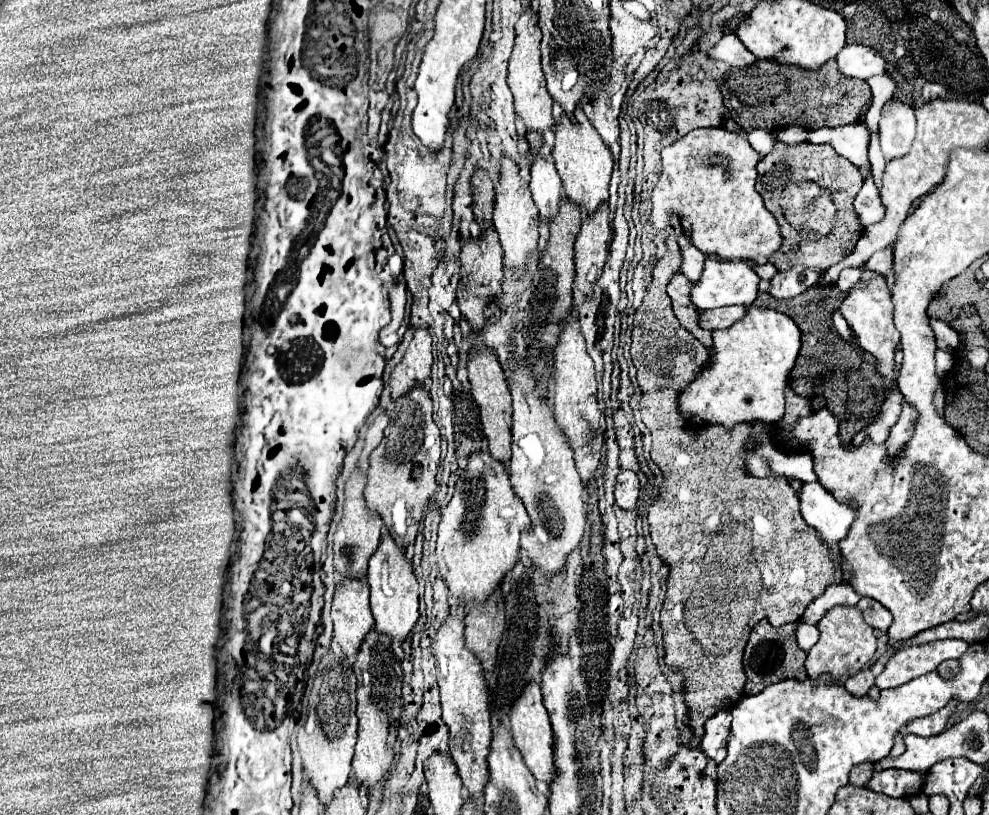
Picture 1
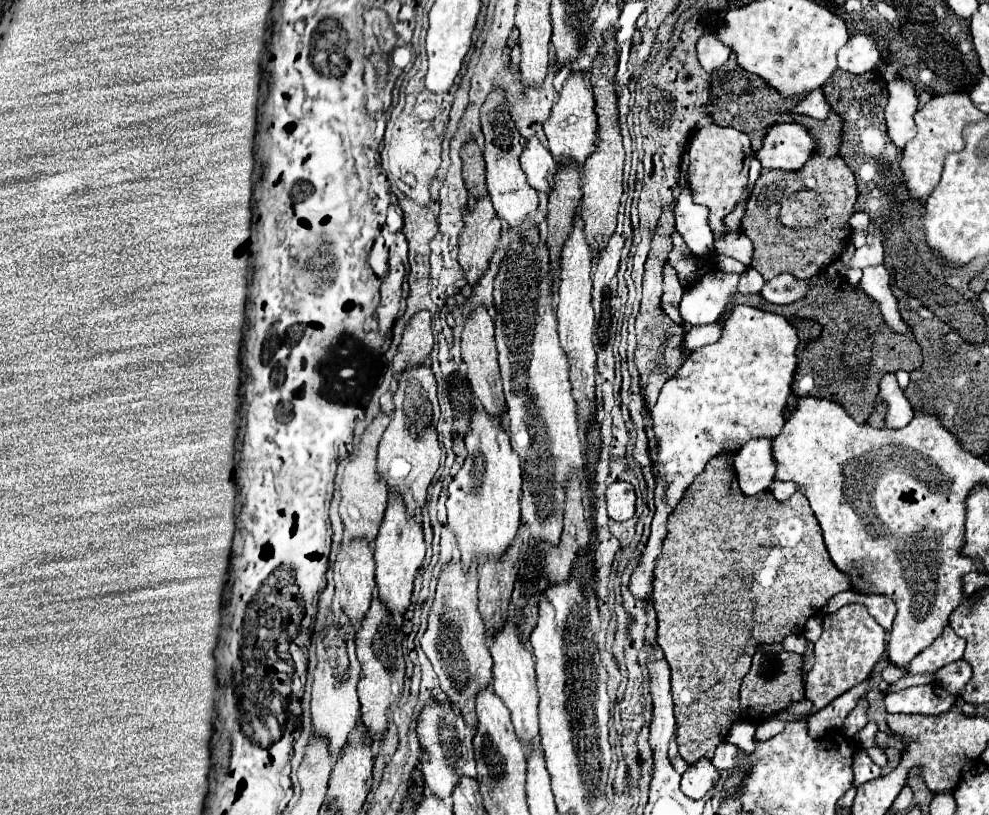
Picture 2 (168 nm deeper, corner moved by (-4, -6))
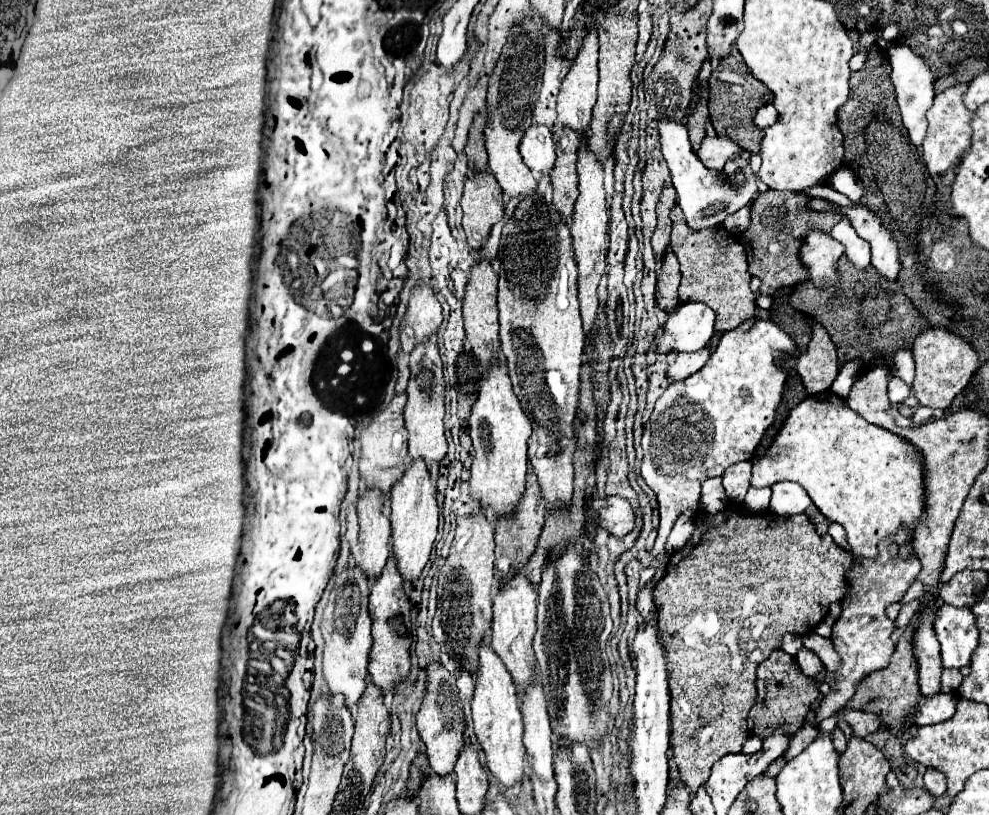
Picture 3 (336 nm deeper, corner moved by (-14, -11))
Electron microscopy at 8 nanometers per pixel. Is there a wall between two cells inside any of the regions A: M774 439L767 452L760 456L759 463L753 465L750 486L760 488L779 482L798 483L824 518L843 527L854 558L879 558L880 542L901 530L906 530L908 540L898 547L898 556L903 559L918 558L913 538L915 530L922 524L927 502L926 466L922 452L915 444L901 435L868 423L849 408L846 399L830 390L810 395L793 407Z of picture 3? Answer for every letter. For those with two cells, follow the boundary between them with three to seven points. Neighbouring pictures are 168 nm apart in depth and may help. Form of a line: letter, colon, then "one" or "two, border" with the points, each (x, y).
A: one

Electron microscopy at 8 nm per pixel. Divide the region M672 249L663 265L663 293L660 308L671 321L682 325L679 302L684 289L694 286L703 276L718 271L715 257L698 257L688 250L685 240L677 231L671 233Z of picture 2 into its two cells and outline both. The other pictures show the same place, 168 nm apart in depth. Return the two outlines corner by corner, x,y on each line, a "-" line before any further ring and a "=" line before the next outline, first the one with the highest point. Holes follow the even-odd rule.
677,231
671,233
672,249
668,256
670,266
676,271
683,289
702,280
703,276
718,271
715,257
698,257
688,250
685,240
=
669,262
663,265
663,293
661,295
660,308
664,314
667,314
671,321
677,325
682,325
682,318
679,315
679,302
683,297
684,289
681,287
679,277
673,266

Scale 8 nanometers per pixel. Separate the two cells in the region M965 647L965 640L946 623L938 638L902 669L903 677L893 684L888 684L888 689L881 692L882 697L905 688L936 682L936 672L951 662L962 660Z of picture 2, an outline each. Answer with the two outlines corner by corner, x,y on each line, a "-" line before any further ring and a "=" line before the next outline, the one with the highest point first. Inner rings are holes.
946,623
943,632
935,638
935,641
927,646
923,652
917,654
910,664
904,667
904,674
927,675
936,673
943,666
962,660
966,642
=
927,673
927,675
904,674
900,680
893,682
893,684
888,684
888,689
885,692
881,692
881,695
882,697
886,697
888,694
900,692
901,690
905,690
905,688
933,682
936,682
936,673

